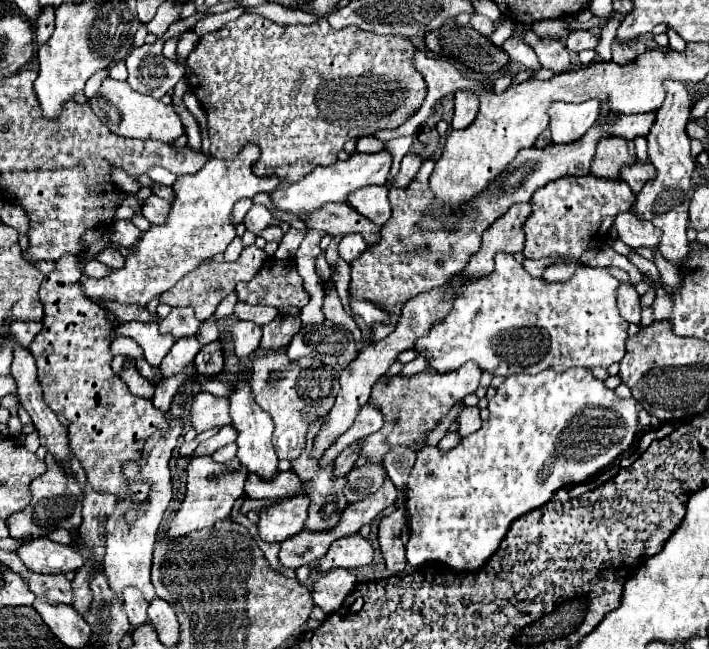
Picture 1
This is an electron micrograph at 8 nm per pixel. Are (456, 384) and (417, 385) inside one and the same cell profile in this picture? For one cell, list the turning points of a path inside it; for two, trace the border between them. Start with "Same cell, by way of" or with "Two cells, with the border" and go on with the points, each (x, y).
Same cell, by way of (454, 387)

